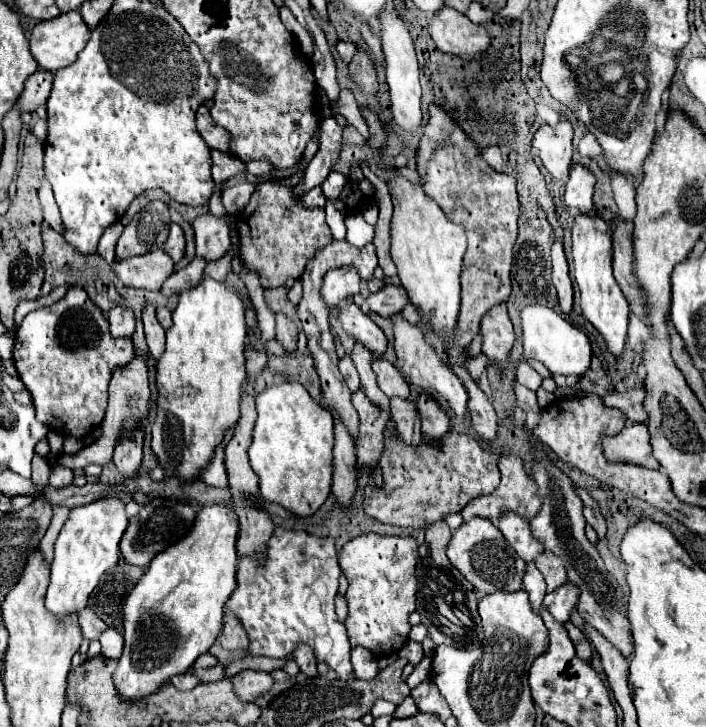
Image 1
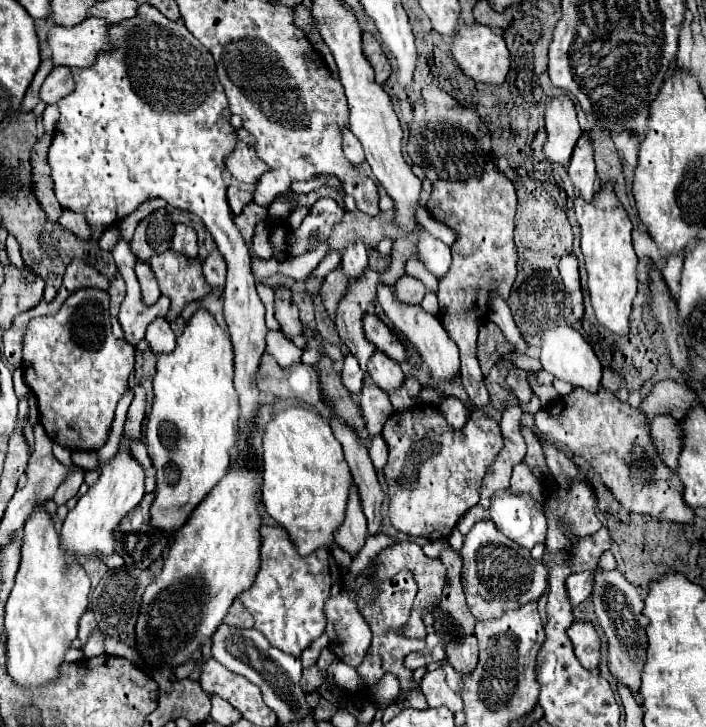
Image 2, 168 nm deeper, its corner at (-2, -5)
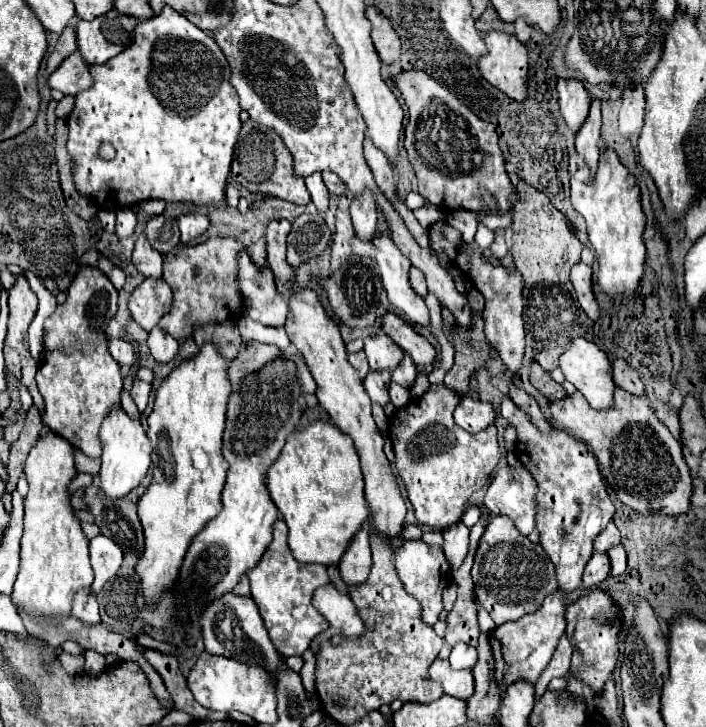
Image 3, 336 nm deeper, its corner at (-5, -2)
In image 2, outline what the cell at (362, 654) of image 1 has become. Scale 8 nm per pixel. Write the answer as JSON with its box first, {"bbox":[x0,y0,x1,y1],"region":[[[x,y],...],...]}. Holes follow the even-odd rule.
{"bbox":[325,592,371,668],"region":[[[341,592],[335,598],[329,598],[325,614],[331,650],[345,664],[359,668],[371,644],[371,630],[357,608],[357,602],[349,594]]]}

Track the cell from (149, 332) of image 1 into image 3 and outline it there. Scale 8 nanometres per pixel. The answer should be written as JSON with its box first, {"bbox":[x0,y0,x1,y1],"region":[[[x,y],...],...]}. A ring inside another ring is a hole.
{"bbox":[132,233,162,277],"region":[[[144,233],[136,239],[132,263],[136,263],[146,277],[162,277],[162,255],[148,243]]]}

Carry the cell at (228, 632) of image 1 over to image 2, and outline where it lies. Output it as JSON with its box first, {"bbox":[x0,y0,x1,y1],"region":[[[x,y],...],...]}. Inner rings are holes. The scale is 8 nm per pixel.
{"bbox":[225,600,253,628],"region":[[[235,600],[235,604],[229,608],[229,614],[225,616],[225,624],[235,626],[235,628],[251,628],[253,618],[247,614],[247,610],[241,606],[241,602]]]}

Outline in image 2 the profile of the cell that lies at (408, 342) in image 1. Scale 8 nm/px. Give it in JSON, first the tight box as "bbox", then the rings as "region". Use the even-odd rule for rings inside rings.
{"bbox":[377,286,459,386],"region":[[[379,286],[379,294],[377,300],[383,308],[383,312],[387,314],[387,318],[391,320],[391,324],[395,326],[397,332],[401,332],[405,336],[407,342],[411,342],[415,346],[415,350],[419,352],[423,366],[429,368],[429,376],[431,382],[435,386],[443,386],[447,382],[453,382],[459,376],[459,348],[457,344],[449,338],[449,334],[445,332],[445,328],[441,326],[439,318],[433,314],[423,312],[421,306],[409,306],[409,304],[401,304],[393,298],[393,288],[391,286]]]}

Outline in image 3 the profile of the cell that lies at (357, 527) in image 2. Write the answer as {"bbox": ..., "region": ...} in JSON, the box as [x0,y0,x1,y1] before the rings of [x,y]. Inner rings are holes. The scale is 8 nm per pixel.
{"bbox":[338,525,372,585],"region":[[[366,525],[350,543],[348,551],[340,559],[338,569],[346,585],[360,585],[368,579],[368,573],[372,569],[372,555],[370,555],[370,533]]]}

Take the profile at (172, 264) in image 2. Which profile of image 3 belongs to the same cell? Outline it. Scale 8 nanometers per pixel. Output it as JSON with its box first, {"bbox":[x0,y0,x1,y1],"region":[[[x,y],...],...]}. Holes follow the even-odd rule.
{"bbox":[158,237,244,343],"region":[[[212,237],[194,247],[180,245],[180,249],[164,255],[162,277],[174,291],[174,303],[158,327],[182,343],[190,339],[200,325],[224,323],[228,319],[238,321],[244,311],[244,297],[238,287],[238,253],[242,249],[242,243],[234,237]]]}

